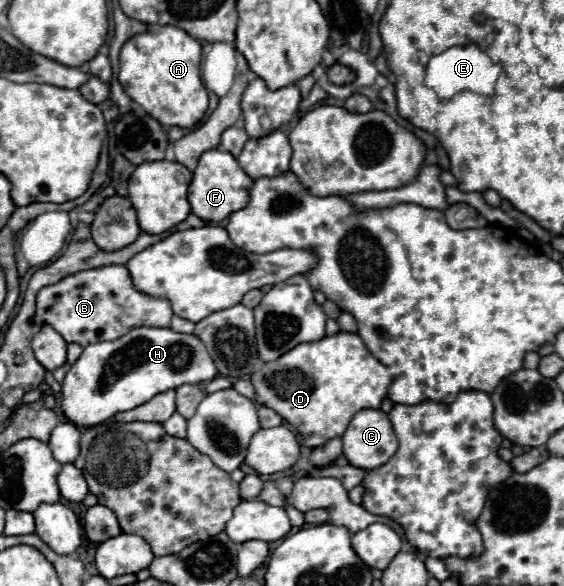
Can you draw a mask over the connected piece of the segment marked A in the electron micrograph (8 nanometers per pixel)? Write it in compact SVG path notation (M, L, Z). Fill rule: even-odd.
M162 26L158 32L148 30L124 44L118 80L124 92L164 128L178 126L190 130L208 110L208 94L200 78L200 54L200 42L176 26Z

